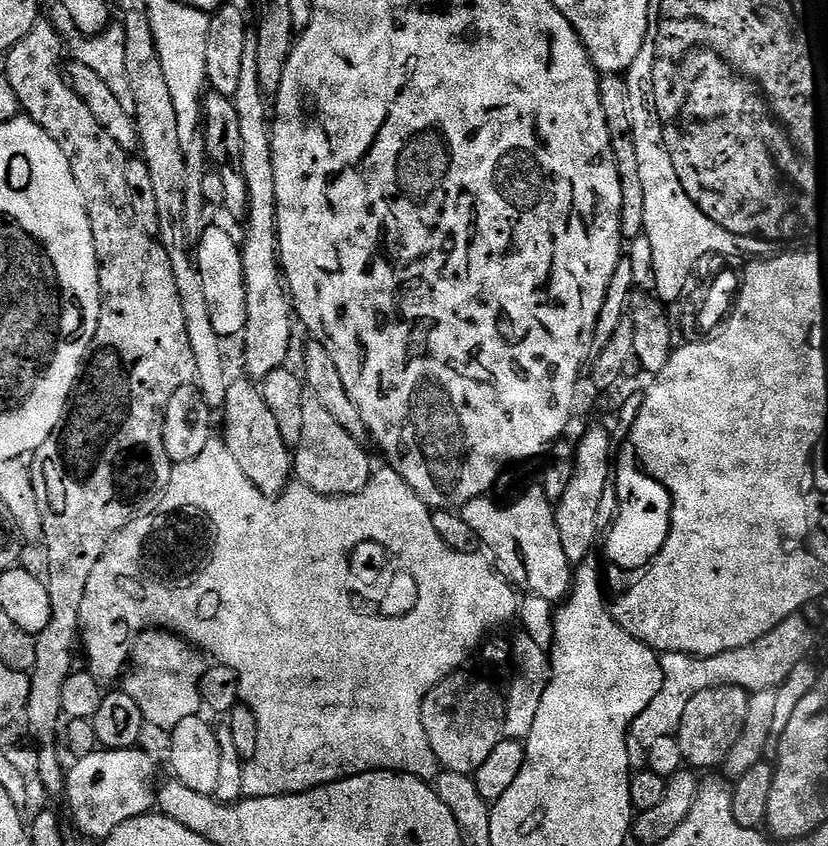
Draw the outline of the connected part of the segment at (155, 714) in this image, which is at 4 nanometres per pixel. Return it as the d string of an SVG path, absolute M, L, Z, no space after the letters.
M145 630L131 641L122 691L138 702L145 725L170 730L182 722L182 718L190 718L201 711L202 701L194 685L199 683L202 667L192 660L191 651L193 649L181 637L163 630Z

